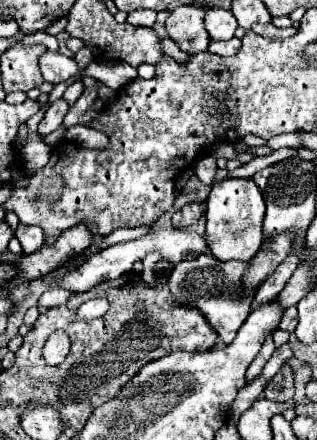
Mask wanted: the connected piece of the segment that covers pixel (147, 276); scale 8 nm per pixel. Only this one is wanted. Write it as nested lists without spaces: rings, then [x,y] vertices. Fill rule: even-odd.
[[[150,252],[142,260],[143,262],[143,279],[147,285],[153,285],[155,283],[155,277],[153,277],[153,266],[161,259],[161,256],[157,252]]]

